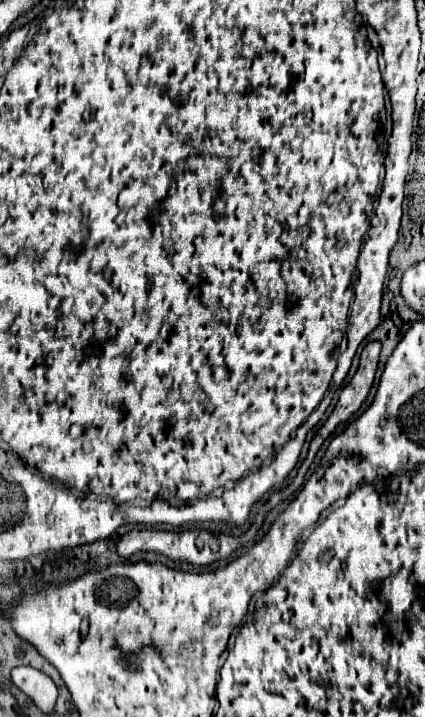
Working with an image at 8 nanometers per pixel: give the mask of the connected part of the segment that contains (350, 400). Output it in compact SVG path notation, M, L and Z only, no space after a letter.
M371 341L371 343L367 343L363 347L363 351L361 351L361 365L359 365L357 373L341 389L341 395L339 395L339 401L337 401L333 413L329 415L329 419L319 429L319 437L321 439L327 439L341 423L347 423L361 409L363 401L369 395L369 389L373 385L373 379L375 379L375 371L377 371L377 361L379 361L381 347L383 345L379 341Z

